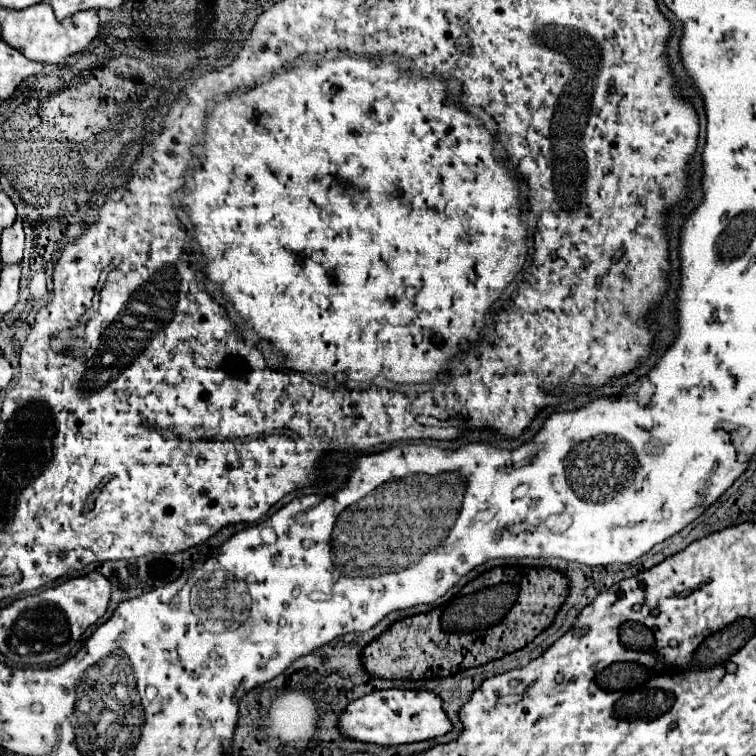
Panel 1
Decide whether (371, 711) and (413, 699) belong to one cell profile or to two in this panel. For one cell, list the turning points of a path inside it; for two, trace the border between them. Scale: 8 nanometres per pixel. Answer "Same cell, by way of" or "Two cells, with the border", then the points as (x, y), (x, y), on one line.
Same cell, by way of (400, 722)

